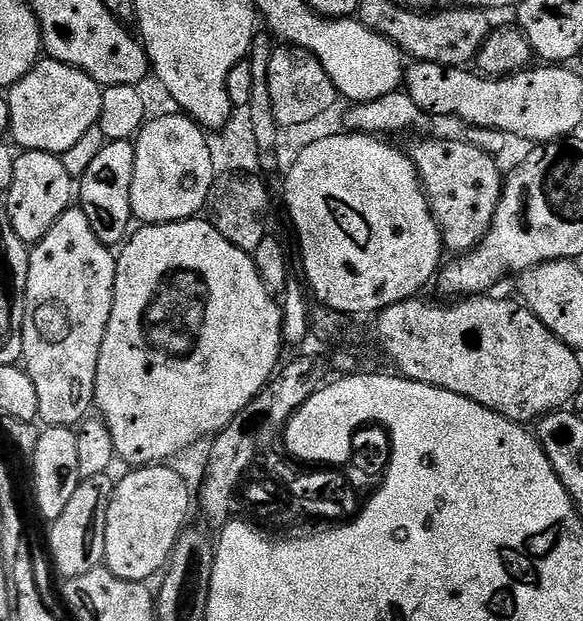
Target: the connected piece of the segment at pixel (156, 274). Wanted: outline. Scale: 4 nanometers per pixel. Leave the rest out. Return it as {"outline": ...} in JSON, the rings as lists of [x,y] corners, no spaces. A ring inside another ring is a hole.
{"outline":[[[201,217],[138,228],[117,255],[111,317],[99,349],[93,390],[96,410],[101,410],[100,418],[110,430],[116,458],[130,468],[173,461],[169,459],[188,447],[216,437],[261,394],[282,362],[283,348],[282,304],[259,277],[252,254],[236,248]]]}

